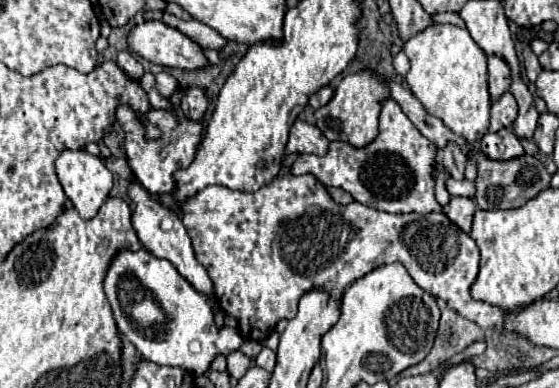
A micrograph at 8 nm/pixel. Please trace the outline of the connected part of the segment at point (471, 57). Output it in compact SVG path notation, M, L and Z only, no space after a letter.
M430 24L426 32L418 32L418 36L406 40L402 50L412 64L406 74L412 94L454 134L468 142L478 142L488 132L492 100L488 92L486 54L470 38L468 30L452 24Z

